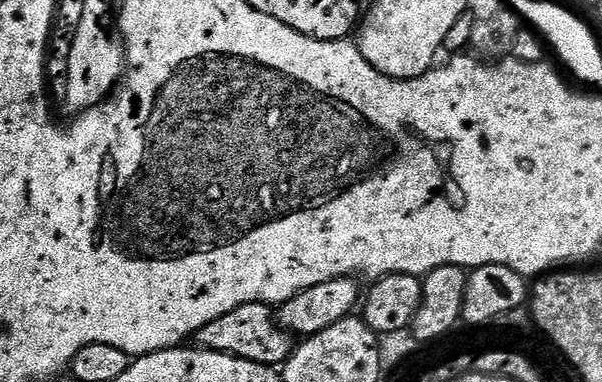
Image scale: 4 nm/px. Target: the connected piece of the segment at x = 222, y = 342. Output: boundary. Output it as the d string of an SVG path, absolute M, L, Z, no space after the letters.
M244 304L231 310L231 314L223 314L223 318L215 318L215 322L207 322L207 326L197 332L195 344L198 348L206 348L219 354L238 356L270 366L281 366L293 353L295 340L277 323L274 309L270 305Z

